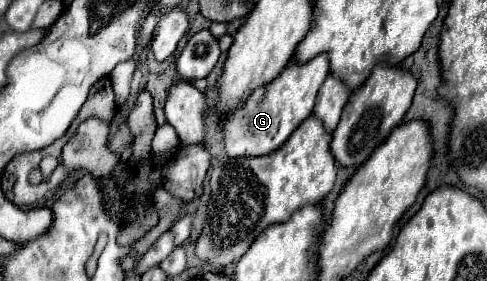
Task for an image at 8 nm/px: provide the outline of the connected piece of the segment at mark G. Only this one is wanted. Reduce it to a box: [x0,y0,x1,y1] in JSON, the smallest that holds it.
[225,55,329,157]

